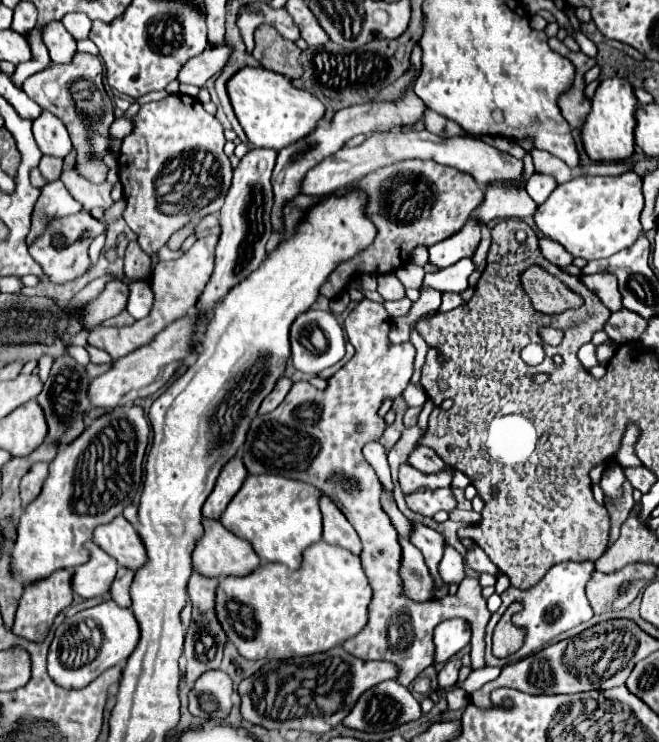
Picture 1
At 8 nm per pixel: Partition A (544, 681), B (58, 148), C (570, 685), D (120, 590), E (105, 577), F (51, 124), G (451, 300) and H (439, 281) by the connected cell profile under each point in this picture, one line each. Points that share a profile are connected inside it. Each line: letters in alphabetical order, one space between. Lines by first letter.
A C
B F
D
E
G
H

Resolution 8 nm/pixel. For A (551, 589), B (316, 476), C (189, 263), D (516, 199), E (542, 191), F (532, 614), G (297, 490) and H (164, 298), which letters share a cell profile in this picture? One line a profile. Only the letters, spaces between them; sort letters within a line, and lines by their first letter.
A F
B
C H
D
E
G

